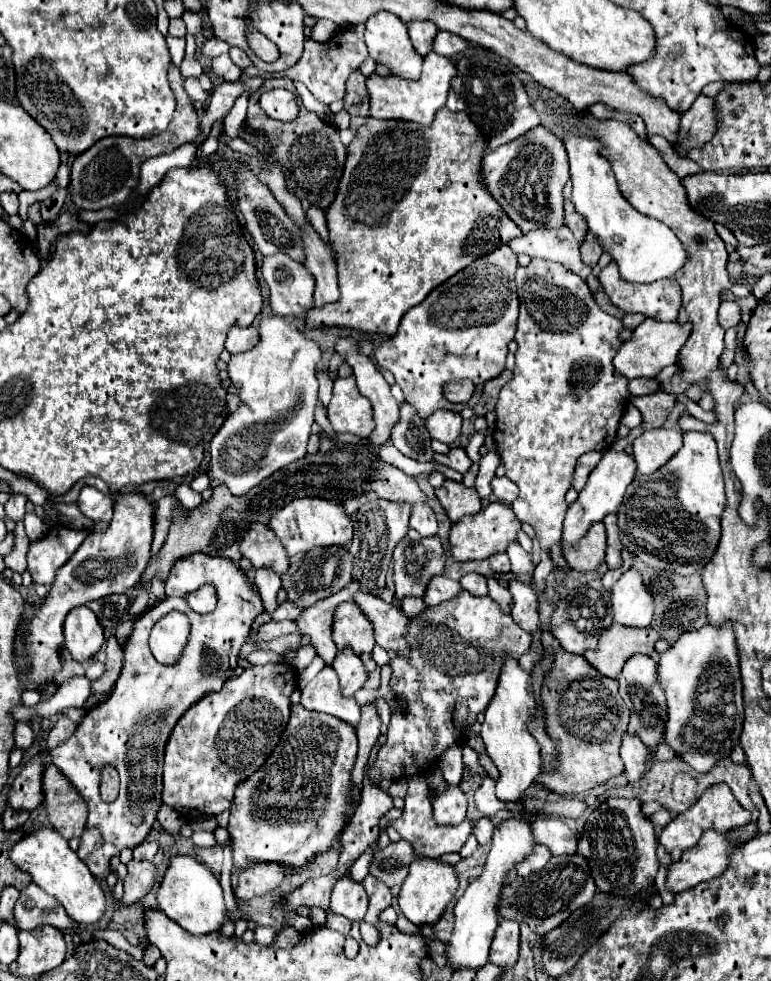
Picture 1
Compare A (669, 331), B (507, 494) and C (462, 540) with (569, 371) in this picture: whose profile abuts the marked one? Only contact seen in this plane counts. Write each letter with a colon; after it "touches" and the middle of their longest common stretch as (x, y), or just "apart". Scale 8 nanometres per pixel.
A: touches (615, 367)
B: touches (515, 484)
C: touches (515, 514)

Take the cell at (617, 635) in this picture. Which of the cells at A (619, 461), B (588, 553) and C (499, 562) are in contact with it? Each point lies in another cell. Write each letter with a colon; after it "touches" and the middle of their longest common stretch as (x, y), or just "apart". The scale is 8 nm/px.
A: apart
B: apart
C: apart

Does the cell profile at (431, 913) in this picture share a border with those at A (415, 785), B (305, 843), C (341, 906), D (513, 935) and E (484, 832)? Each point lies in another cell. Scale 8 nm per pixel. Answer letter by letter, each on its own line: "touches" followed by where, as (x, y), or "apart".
A: touches (429, 857)
B: apart
C: apart
D: apart
E: apart

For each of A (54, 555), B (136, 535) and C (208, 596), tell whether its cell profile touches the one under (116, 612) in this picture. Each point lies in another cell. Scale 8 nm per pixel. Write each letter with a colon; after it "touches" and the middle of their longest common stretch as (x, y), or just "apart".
A: apart
B: touches (106, 596)
C: apart

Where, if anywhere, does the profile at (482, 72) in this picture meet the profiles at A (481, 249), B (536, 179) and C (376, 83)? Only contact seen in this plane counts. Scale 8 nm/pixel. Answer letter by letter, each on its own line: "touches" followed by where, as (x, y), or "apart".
A: touches (472, 123)
B: touches (513, 140)
C: touches (450, 84)

